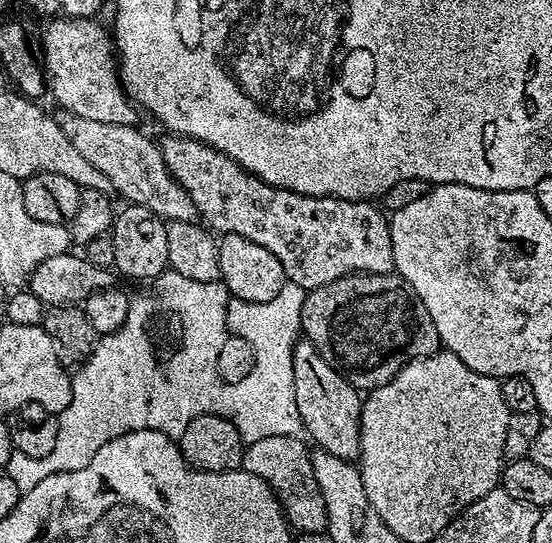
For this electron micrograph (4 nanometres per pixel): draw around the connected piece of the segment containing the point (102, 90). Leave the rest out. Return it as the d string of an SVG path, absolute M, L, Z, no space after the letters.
M58 17L44 22L45 30L39 41L39 61L43 66L43 81L53 92L55 100L66 113L83 115L83 119L95 119L95 123L115 123L116 125L137 125L139 109L122 85L119 65L115 60L115 42L110 30L100 25L100 20L87 17Z

